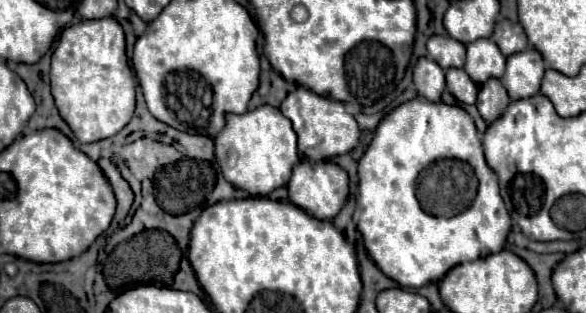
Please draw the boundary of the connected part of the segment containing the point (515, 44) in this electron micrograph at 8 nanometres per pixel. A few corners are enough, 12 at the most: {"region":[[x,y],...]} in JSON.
{"region":[[497,22],[491,38],[503,56],[529,46],[521,24]]}

